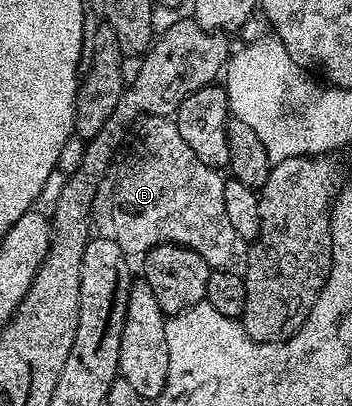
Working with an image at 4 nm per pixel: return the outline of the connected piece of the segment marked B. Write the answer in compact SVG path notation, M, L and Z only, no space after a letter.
M149 116L144 119L145 127L141 130L141 139L137 142L137 147L133 150L133 155L125 162L125 167L121 170L121 175L117 178L117 215L113 218L112 237L117 239L121 249L126 255L138 256L144 255L146 252L153 249L154 246L159 246L163 242L173 242L176 246L186 246L195 252L199 252L199 256L203 256L203 260L207 260L207 264L214 270L230 270L236 274L241 274L245 267L251 261L251 255L247 247L246 239L239 236L239 232L235 232L235 224L231 224L231 216L227 214L227 204L225 203L225 183L224 177L220 178L218 171L212 166L203 164L203 160L199 160L199 156L195 156L195 152L191 152L191 144L187 144L187 140L183 140L183 136L176 121L169 116Z

